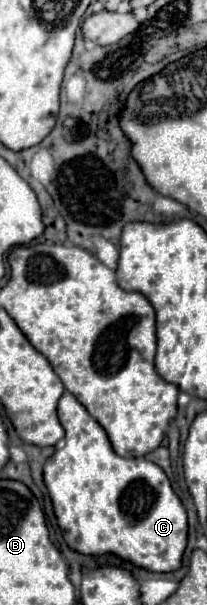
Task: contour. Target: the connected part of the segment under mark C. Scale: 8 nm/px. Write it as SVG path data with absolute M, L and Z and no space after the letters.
M64 392L64 396L60 398L58 402L58 418L60 418L60 424L62 428L66 430L66 436L64 436L64 446L58 448L44 464L44 484L48 488L48 494L50 494L50 500L52 500L52 508L54 508L54 516L56 516L56 522L62 530L62 536L64 536L64 542L70 546L70 550L74 552L80 552L80 554L86 554L86 556L102 556L102 554L114 554L118 556L120 560L126 560L138 568L144 568L148 572L172 572L172 570L178 570L180 564L182 564L182 554L184 554L184 548L186 548L186 538L188 538L188 522L186 522L186 510L180 502L180 498L174 494L172 486L170 486L170 480L166 478L164 470L146 460L146 458L120 458L112 446L110 446L110 440L104 432L104 428L86 412L86 408L70 394L70 392Z

